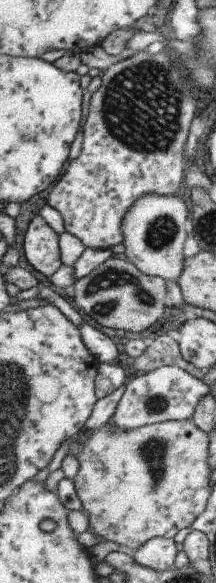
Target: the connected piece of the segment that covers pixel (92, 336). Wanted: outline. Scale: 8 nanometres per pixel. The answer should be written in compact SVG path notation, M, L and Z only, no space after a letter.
M83 322L82 325L78 326L78 329L81 331L83 340L86 342L91 354L94 354L100 363L119 363L124 358L122 348L115 344L113 338L103 334L93 324Z

